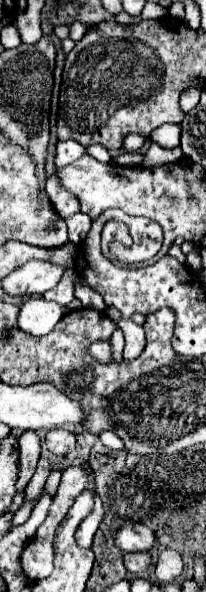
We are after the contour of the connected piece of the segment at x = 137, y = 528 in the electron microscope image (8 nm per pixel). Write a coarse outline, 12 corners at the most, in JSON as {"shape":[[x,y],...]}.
{"shape":[[124,524],[116,544],[124,552],[150,552],[156,536],[144,524]]}

